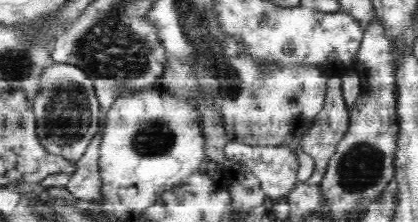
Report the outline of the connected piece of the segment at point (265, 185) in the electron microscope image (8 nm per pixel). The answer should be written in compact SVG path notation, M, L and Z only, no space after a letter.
M230 141L225 150L230 163L243 162L249 165L251 171L257 175L261 188L268 199L285 200L287 196L292 195L297 184L300 183L299 172L301 161L299 155L292 145L287 143L281 144L264 144L249 145L239 141Z

